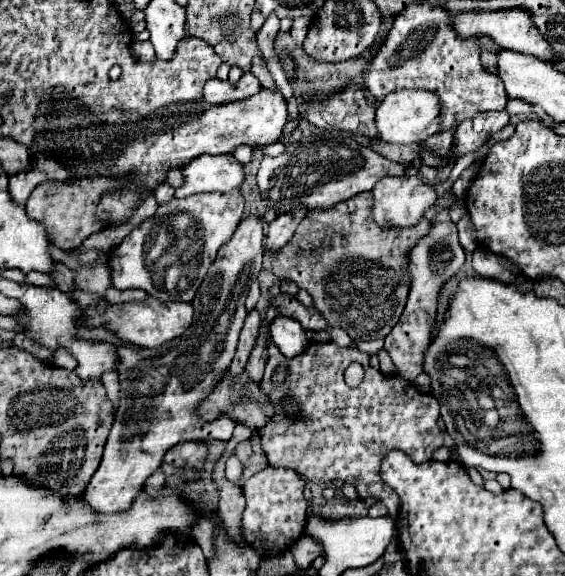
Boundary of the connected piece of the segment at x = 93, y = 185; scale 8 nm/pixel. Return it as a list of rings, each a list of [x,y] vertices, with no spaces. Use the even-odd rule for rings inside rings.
[[[90,177],[90,179],[74,179],[74,181],[48,181],[40,183],[26,203],[26,215],[44,225],[46,235],[52,245],[60,249],[78,247],[88,235],[100,231],[104,227],[102,221],[96,219],[96,205],[104,191],[116,191],[120,185],[108,177]]]

